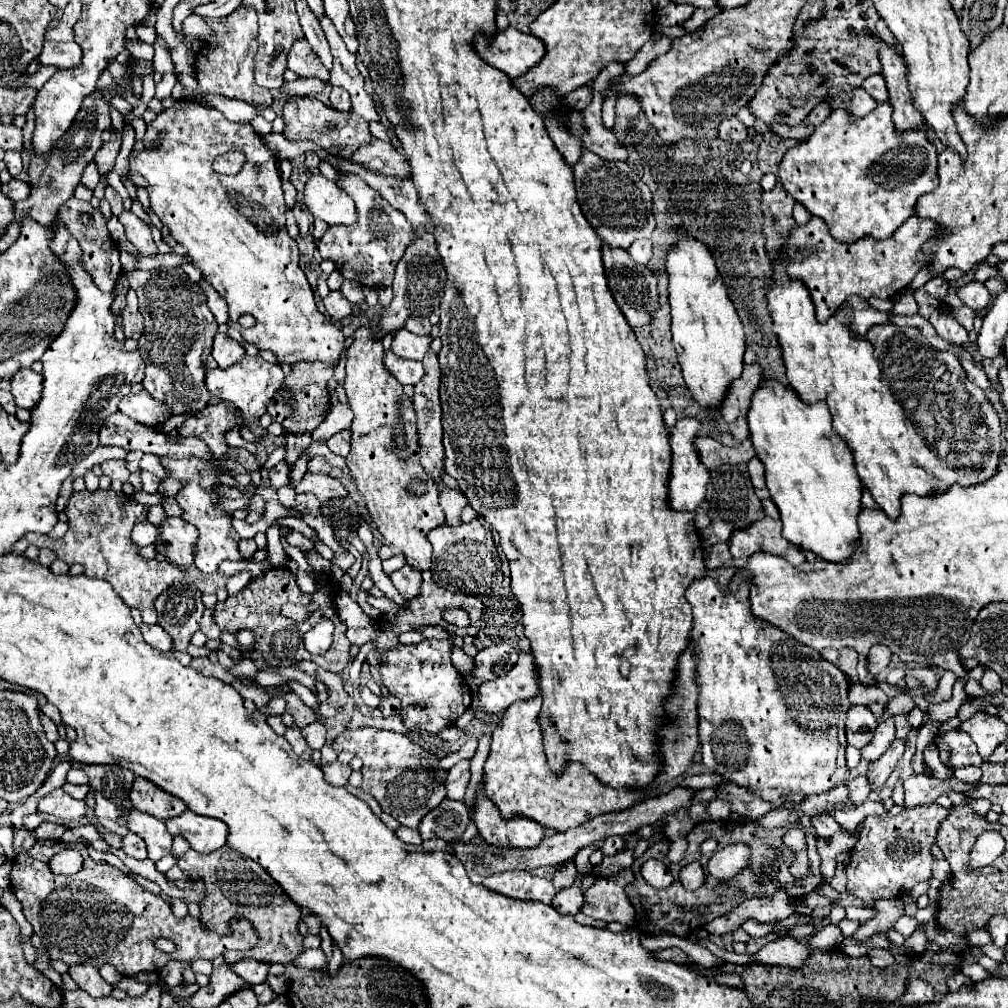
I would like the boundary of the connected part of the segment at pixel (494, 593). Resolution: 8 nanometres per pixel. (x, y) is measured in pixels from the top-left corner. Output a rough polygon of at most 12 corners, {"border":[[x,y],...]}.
{"border":[[478,521],[436,527],[432,579],[506,611],[508,559]]}

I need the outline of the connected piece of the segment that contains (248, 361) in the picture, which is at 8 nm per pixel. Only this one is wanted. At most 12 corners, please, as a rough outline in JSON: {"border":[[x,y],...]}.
{"border":[[244,355],[204,377],[208,391],[242,413],[246,427],[266,413],[284,373]]}

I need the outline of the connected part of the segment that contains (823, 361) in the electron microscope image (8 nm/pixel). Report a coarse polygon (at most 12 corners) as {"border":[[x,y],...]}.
{"border":[[786,263],[768,309],[790,387],[828,403],[890,519],[984,483],[1000,417],[914,327],[814,317]]}

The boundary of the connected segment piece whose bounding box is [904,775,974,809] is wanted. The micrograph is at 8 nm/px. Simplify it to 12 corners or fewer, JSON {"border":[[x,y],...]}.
{"border":[[928,775],[904,781],[904,807],[934,803],[940,795],[968,791],[958,779],[940,781]]}

